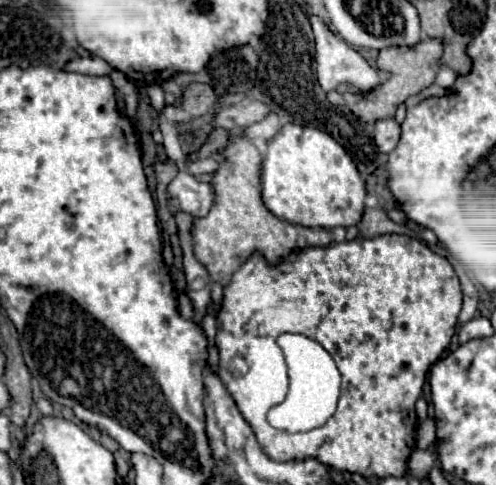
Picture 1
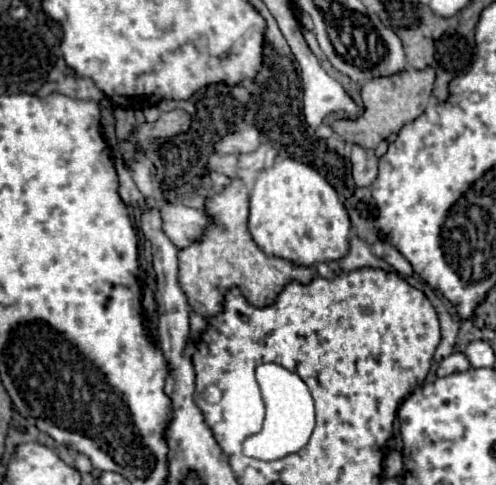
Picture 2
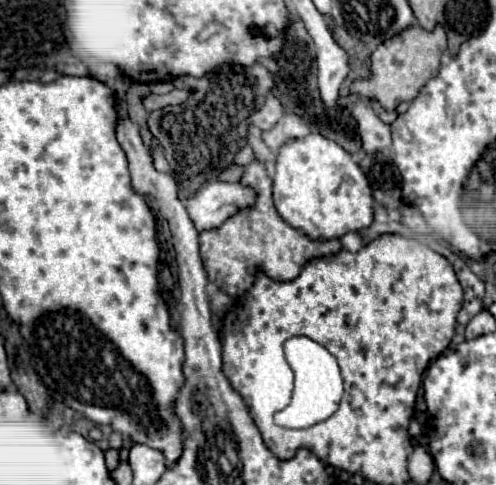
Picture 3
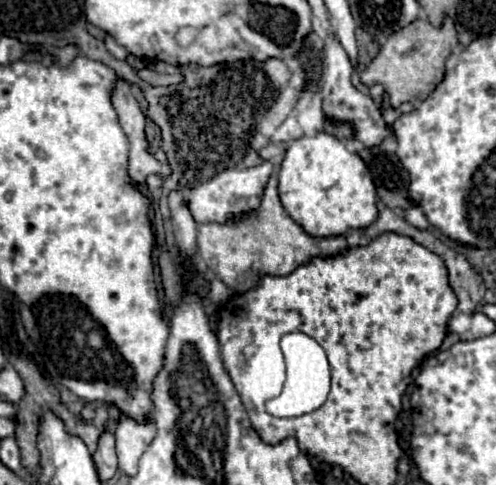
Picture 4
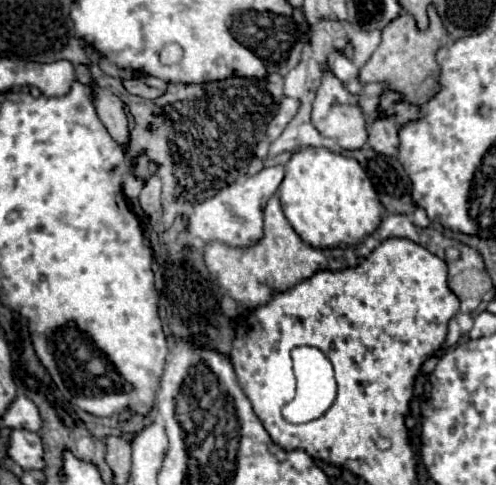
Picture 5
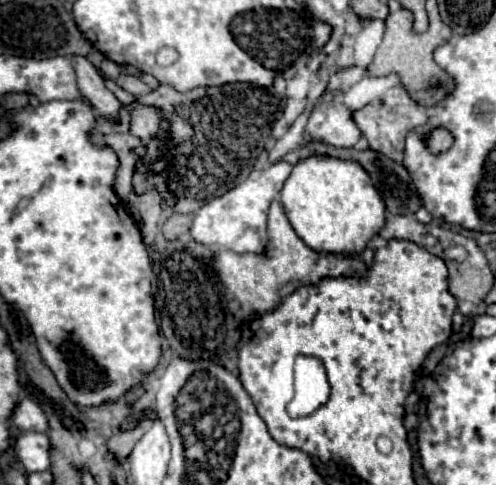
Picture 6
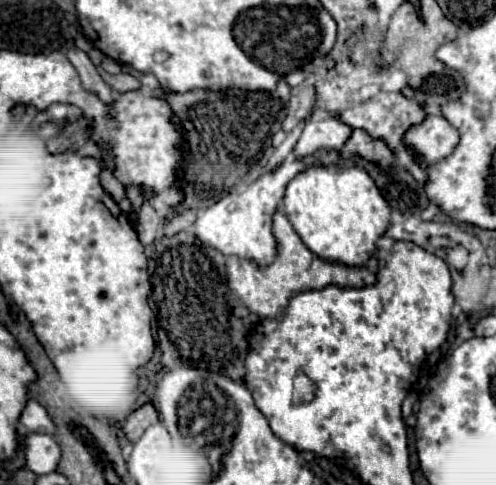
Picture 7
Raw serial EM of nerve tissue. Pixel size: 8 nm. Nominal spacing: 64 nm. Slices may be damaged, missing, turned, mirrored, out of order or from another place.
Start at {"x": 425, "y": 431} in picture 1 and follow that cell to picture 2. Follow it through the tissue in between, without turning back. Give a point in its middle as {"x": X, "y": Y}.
{"x": 393, "y": 467}

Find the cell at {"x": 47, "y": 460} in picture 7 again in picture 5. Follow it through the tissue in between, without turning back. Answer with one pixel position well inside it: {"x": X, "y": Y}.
{"x": 25, "y": 448}

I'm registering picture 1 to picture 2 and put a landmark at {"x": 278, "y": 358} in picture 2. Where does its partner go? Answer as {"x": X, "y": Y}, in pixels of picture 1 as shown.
{"x": 303, "y": 328}

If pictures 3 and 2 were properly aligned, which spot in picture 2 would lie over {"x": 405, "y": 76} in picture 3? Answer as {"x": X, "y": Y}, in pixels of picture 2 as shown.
{"x": 391, "y": 110}

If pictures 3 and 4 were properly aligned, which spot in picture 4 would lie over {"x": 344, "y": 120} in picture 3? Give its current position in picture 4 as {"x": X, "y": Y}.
{"x": 350, "y": 115}

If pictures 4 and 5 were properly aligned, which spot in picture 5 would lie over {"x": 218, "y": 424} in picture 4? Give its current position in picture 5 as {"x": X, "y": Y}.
{"x": 231, "y": 437}

